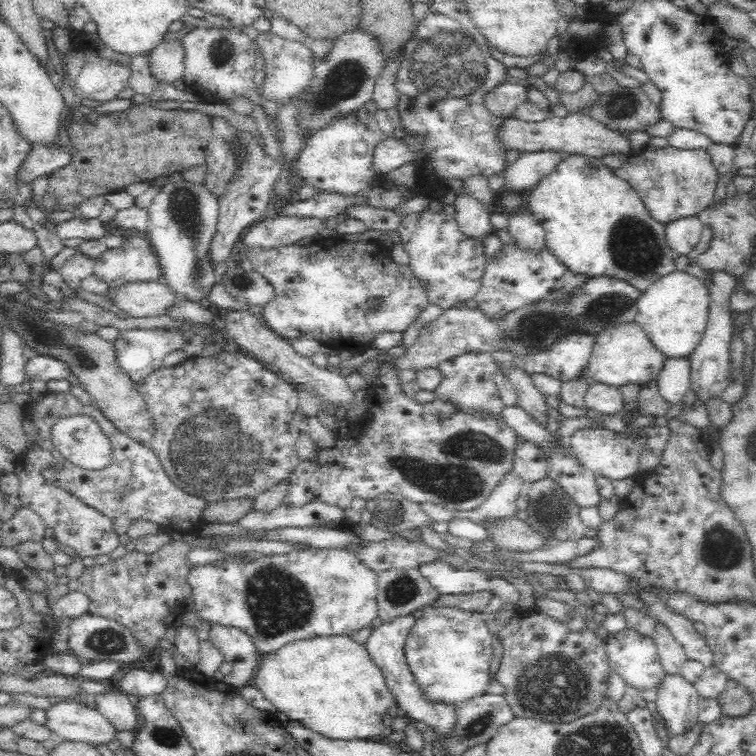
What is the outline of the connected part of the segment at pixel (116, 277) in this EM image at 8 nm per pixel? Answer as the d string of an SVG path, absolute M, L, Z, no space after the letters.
M129 236L117 248L110 248L95 258L93 274L104 280L108 288L118 290L130 283L148 283L161 280L161 270L156 262L153 248L145 237Z

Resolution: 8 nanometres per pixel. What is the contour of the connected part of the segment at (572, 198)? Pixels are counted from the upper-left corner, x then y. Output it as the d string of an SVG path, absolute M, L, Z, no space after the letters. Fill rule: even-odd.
M581 154L562 155L556 168L525 196L525 207L545 230L546 246L575 273L592 277L609 276L627 280L643 291L662 276L676 272L676 254L666 240L666 223L652 218L651 212L626 179L617 176L601 159Z

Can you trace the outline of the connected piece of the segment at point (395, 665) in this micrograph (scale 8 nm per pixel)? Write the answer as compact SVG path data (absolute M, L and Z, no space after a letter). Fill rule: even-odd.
M408 613L383 622L377 628L372 628L371 635L364 645L366 645L374 664L382 669L400 713L410 716L418 722L424 722L428 727L430 726L436 734L436 740L441 744L446 744L452 738L452 730L456 728L456 709L442 703L426 702L422 698L419 686L414 682L404 657L404 643L416 619L417 613Z

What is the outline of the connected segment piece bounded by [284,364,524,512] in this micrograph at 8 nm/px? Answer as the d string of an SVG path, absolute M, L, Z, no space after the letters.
M382 364L383 374L381 384L379 385L378 391L374 392L374 400L368 404L368 417L369 422L368 433L366 430L364 434L356 431L354 432L350 428L350 436L346 435L346 438L339 438L335 445L328 449L318 449L318 454L315 458L310 461L300 462L299 465L295 468L290 476L290 492L288 492L285 499L286 506L302 506L306 502L312 502L312 500L322 500L323 502L328 502L329 504L336 504L340 506L343 510L347 510L350 507L351 503L355 498L363 498L364 501L369 503L374 501L377 496L380 496L382 493L394 493L399 494L400 496L407 498L407 500L416 502L420 505L422 502L430 502L436 504L437 508L456 510L457 512L470 512L474 508L483 504L488 496L495 491L498 484L502 484L504 476L510 474L514 470L514 460L515 453L518 451L518 448L524 443L523 439L516 433L514 428L511 428L508 423L504 423L503 419L492 416L480 417L477 415L468 415L464 412L458 410L458 408L453 407L451 403L444 403L442 401L425 403L421 404L407 398L402 391L402 385L398 383L398 373L392 373L388 364Z

